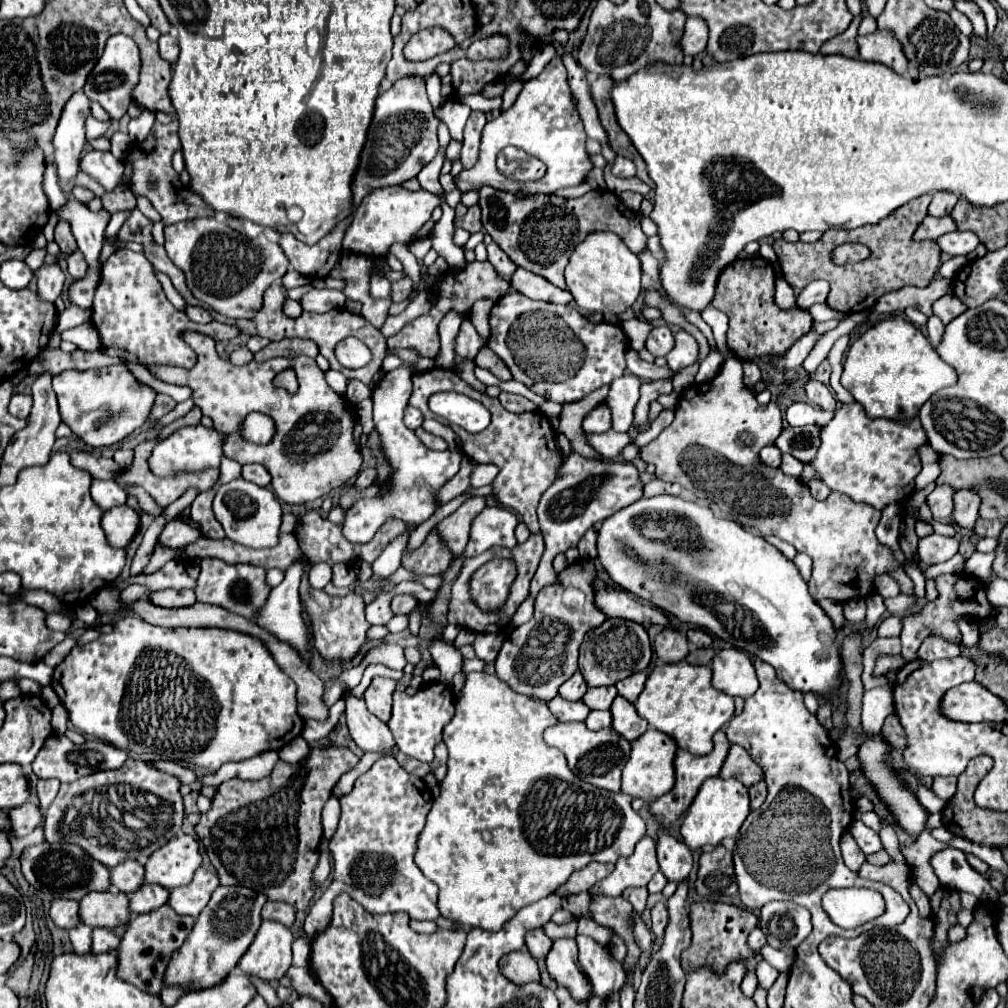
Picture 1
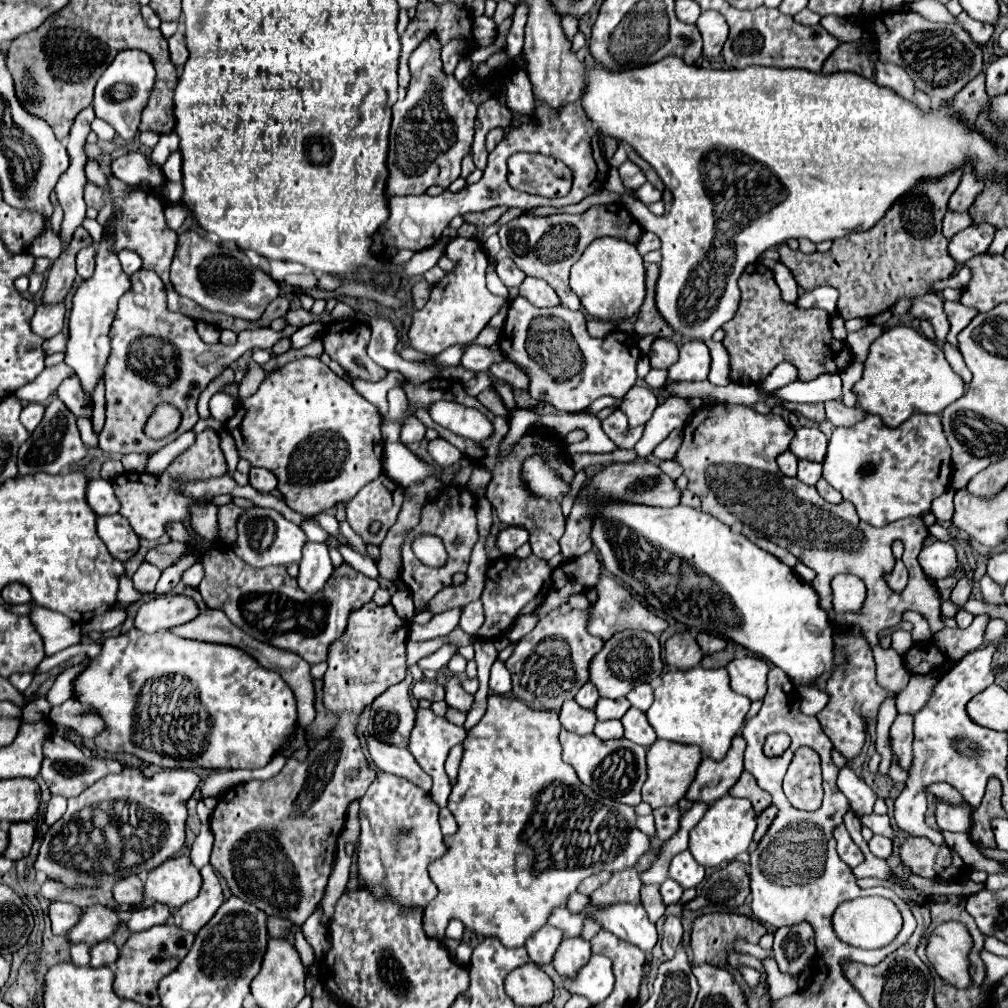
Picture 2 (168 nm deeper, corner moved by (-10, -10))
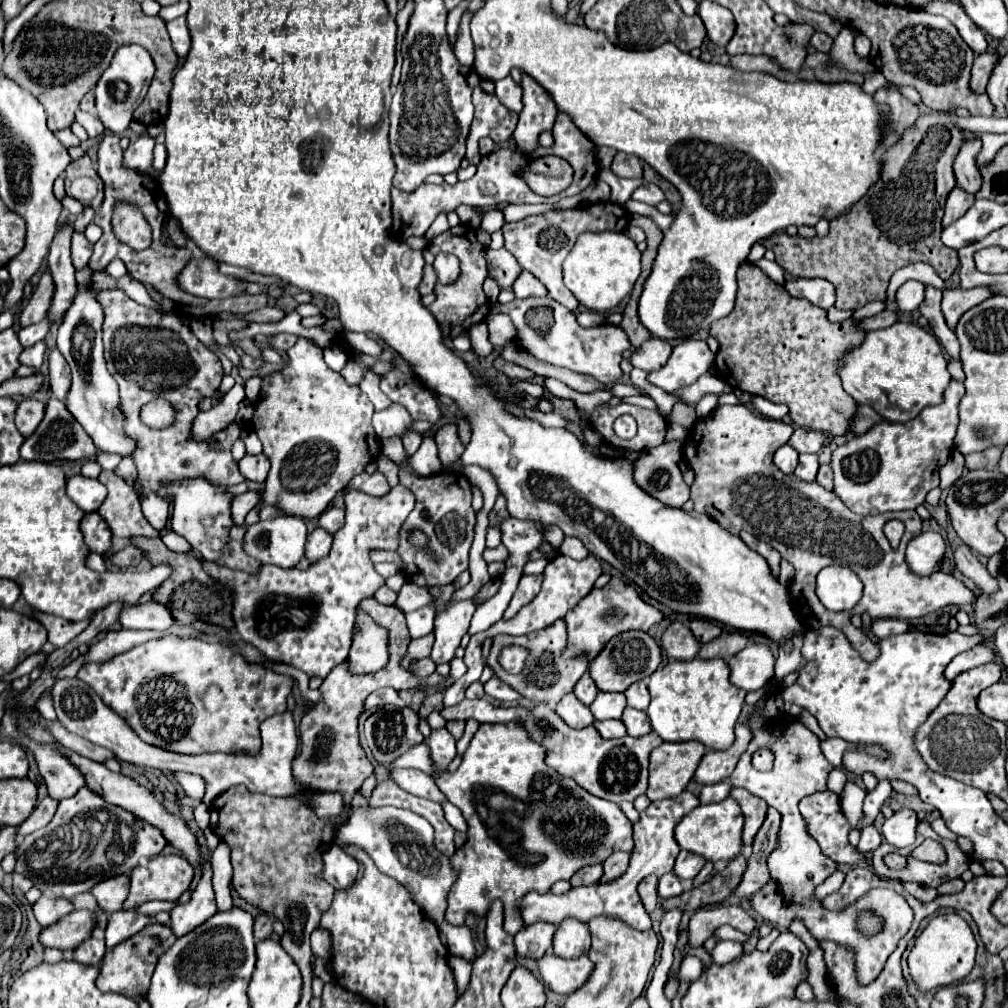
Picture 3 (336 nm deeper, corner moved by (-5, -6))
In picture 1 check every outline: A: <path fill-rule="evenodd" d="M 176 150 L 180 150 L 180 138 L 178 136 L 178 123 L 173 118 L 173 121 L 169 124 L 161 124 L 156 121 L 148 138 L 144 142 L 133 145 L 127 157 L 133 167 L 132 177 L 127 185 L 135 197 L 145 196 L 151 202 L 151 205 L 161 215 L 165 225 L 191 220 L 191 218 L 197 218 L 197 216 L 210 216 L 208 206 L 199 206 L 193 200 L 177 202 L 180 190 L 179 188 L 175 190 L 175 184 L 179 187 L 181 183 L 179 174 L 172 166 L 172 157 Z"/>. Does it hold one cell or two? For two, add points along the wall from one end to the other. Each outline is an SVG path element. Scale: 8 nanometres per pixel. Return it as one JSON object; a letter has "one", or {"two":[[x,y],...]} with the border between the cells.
{"A":"one"}

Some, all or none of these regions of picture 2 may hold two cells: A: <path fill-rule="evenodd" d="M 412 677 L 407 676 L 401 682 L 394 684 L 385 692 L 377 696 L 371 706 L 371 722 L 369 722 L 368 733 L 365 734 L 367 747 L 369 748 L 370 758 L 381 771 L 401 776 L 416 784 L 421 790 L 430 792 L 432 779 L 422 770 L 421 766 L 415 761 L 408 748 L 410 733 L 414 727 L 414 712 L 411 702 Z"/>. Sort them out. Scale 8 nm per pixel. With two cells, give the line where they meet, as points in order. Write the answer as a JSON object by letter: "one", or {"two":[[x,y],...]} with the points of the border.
{"A":{"two":[[367,733],[371,733],[389,743],[405,747]]}}

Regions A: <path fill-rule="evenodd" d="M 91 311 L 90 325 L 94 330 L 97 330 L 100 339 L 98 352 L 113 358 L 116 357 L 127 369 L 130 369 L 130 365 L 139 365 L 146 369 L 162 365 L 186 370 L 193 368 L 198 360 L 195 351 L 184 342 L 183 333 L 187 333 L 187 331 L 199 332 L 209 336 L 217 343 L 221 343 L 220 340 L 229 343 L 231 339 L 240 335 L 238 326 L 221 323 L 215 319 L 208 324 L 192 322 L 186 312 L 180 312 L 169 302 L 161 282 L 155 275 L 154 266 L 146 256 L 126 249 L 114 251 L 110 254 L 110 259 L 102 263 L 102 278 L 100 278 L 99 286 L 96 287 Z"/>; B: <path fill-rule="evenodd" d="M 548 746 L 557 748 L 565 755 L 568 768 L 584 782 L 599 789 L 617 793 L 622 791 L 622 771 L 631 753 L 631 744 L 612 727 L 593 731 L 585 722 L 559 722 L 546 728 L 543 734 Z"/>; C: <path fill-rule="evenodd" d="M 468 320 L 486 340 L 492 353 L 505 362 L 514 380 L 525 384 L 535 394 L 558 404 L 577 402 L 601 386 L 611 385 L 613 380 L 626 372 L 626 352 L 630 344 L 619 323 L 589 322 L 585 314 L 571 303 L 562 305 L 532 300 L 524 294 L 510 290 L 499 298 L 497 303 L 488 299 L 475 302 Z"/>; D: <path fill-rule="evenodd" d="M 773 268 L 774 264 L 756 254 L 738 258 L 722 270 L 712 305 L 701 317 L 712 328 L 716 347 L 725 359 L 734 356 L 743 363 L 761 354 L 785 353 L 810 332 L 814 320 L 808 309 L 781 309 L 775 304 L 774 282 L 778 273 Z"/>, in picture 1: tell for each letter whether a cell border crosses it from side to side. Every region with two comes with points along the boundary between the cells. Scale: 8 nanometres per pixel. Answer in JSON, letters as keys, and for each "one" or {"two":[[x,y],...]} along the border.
{"A":"one","B":"one","C":{"two":[[494,303],[487,318],[489,325],[487,341]]},"D":{"two":[[712,304],[727,316],[725,343],[734,355]]}}

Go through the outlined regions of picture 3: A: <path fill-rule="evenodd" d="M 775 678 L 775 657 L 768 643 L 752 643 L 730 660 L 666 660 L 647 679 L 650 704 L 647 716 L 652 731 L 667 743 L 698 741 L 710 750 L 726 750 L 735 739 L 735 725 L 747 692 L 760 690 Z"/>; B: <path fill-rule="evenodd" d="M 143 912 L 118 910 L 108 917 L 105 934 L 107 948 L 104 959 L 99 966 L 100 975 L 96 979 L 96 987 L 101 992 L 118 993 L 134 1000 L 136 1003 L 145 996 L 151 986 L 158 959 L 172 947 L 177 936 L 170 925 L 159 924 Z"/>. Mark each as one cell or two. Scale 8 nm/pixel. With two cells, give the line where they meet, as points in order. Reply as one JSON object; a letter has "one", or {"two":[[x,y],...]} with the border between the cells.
{"A":{"two":[[727,660],[729,680],[747,691]]},"B":{"two":[[152,921],[123,942],[107,949]]}}

